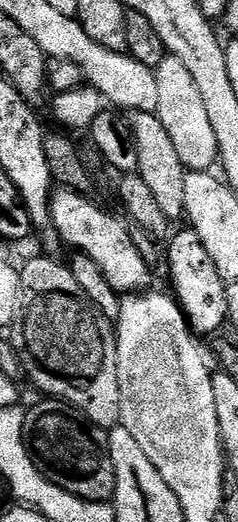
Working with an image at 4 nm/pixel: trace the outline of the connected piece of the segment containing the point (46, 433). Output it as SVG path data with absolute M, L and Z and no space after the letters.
M43 399L40 405L33 406L31 410L28 408L23 415L23 443L35 460L39 473L45 475L49 483L69 491L69 495L77 495L83 501L110 502L114 498L115 472L107 446L107 433L96 427L83 413L78 413L72 405L54 399Z

